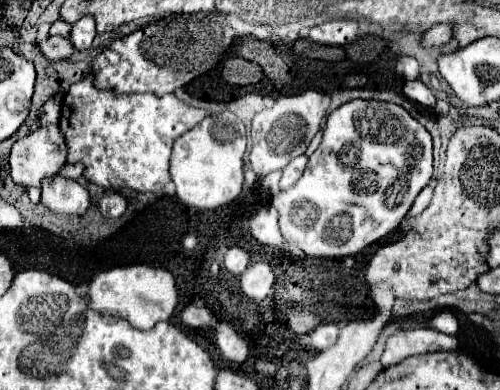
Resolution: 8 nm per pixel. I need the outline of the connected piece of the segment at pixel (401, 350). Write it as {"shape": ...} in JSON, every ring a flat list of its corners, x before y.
{"shape":[[431,327,427,329,411,329,399,331,387,339,387,347,383,353,383,367,397,365,403,359,419,353,433,353,433,351,453,351,459,347,455,335,445,335]]}

